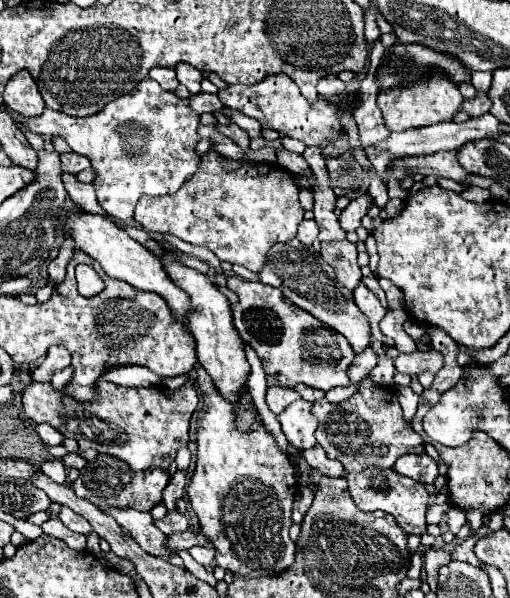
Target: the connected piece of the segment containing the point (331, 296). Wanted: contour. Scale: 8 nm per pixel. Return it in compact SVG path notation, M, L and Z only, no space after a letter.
M293 238L289 248L281 248L279 254L269 254L265 268L259 272L259 278L263 284L279 288L291 302L299 304L331 330L343 334L355 354L361 354L365 348L371 346L371 326L367 316L363 316L361 310L353 304L353 292L337 292L335 270L327 266L321 254L315 252L311 246L303 246L297 238Z

